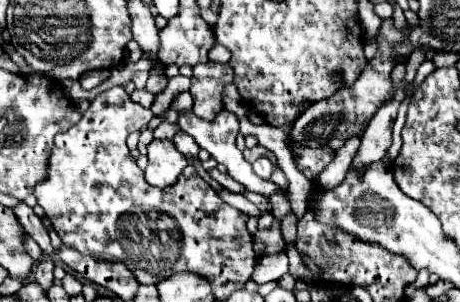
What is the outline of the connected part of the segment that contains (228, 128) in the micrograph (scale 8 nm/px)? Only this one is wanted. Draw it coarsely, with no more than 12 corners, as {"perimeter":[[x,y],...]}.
{"perimeter":[[179,110],[179,126],[249,192],[265,198],[277,184],[253,172],[237,148],[239,118],[229,110],[203,122]]}

